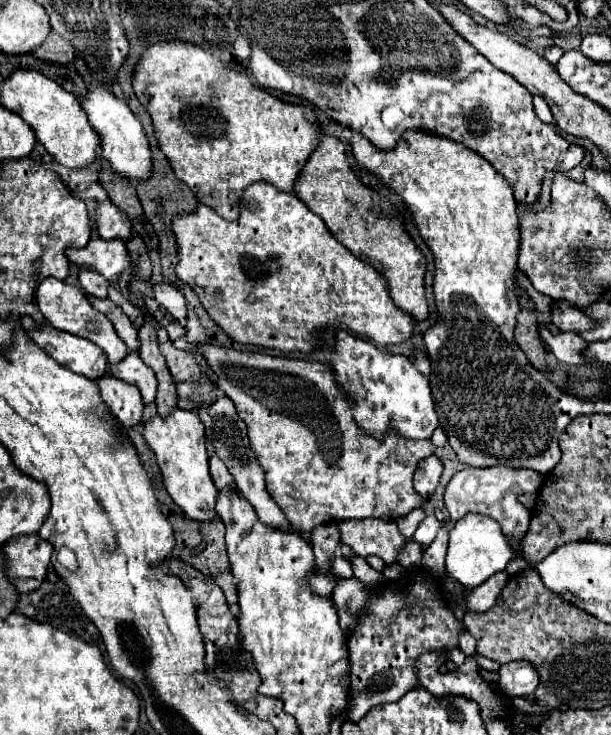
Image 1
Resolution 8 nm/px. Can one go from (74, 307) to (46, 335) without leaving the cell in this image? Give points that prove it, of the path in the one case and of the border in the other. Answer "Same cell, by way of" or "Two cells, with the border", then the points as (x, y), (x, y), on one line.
Two cells, with the border (45, 321), (58, 330), (81, 336), (97, 344), (107, 356), (109, 365)

